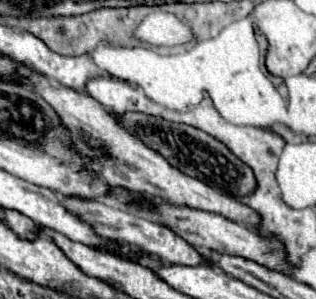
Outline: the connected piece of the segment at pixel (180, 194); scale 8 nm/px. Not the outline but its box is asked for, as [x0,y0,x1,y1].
[18,70,260,228]

